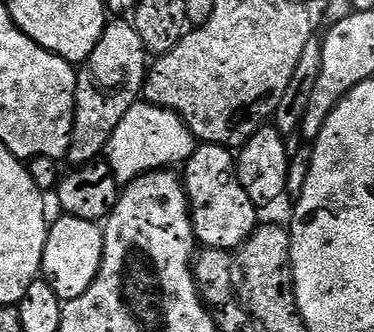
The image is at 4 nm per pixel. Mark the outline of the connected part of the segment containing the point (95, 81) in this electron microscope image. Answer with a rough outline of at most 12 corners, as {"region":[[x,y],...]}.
{"region":[[111,19],[81,63],[66,160],[95,161],[139,101],[148,53]]}

